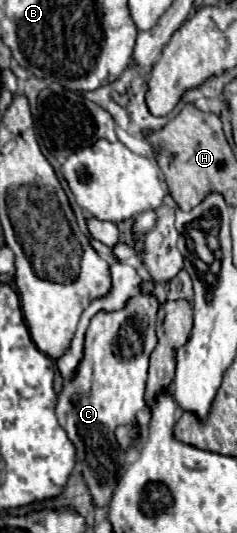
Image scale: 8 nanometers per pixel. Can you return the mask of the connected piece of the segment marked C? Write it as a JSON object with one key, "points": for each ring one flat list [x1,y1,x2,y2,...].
{"points":[[145,282,143,294,129,300,123,310,99,312,91,318,85,332,83,358,75,376,63,382,63,388,57,394,57,420,75,444,77,462,81,462,87,490,97,508,111,502,121,478,119,470,125,464,125,452,117,444,115,430,121,424,133,422,137,412,145,408,147,366,149,354,157,344,155,314,159,310,159,302,149,294,149,290,151,282]]}

